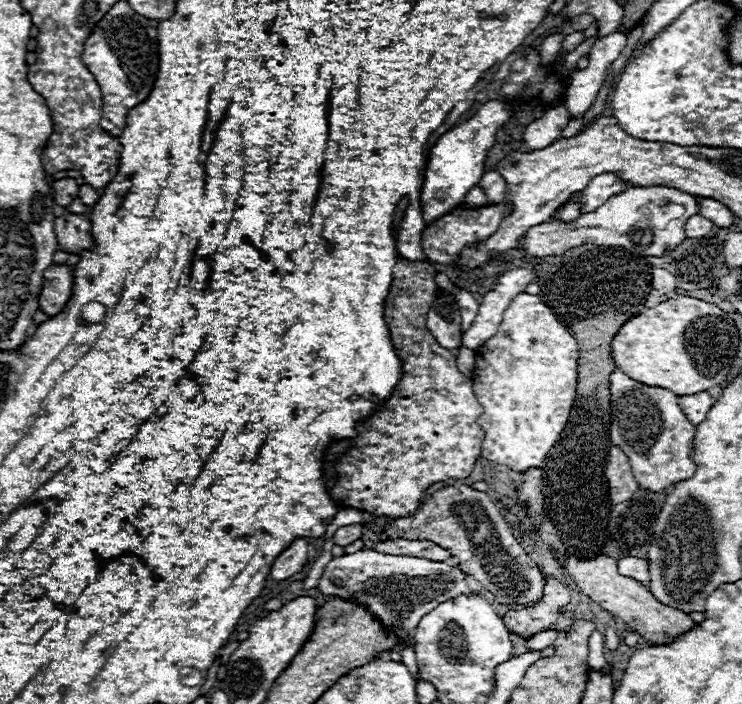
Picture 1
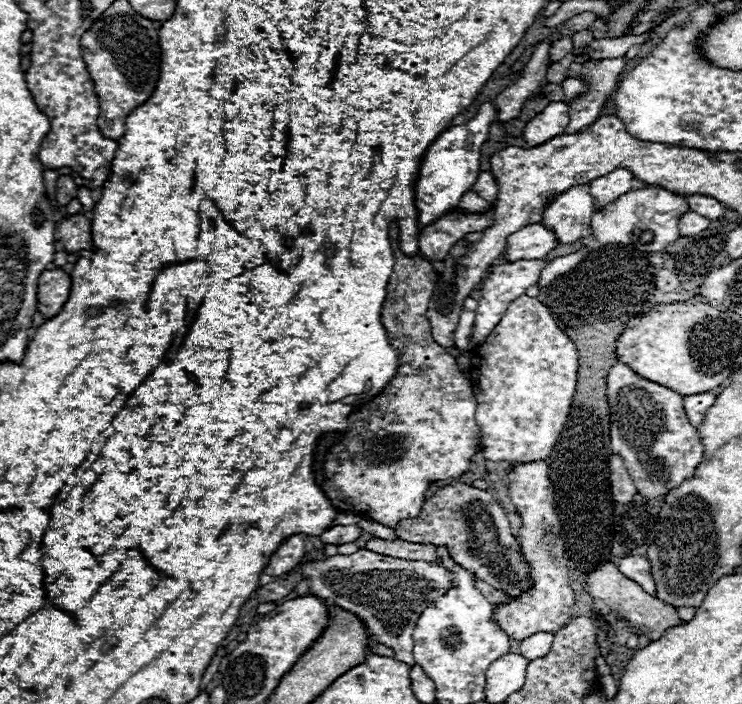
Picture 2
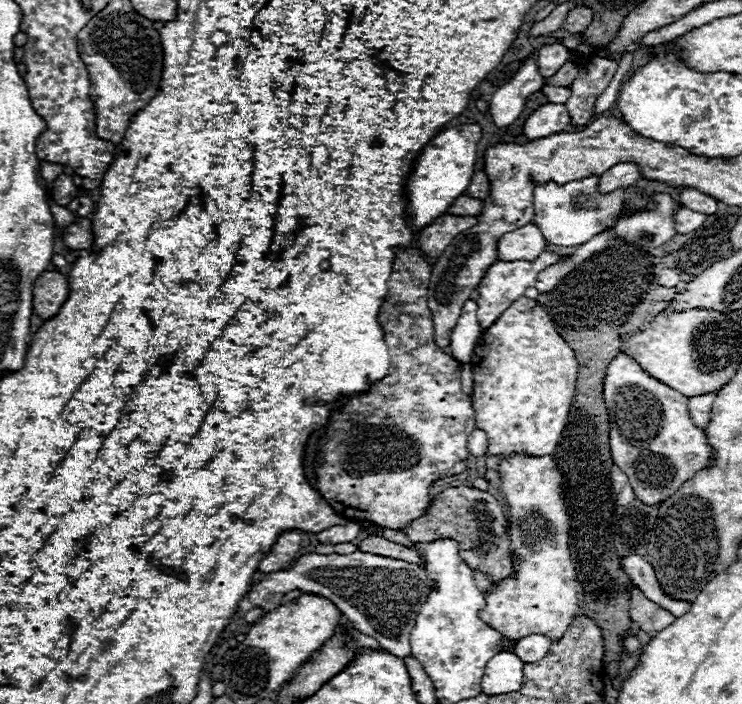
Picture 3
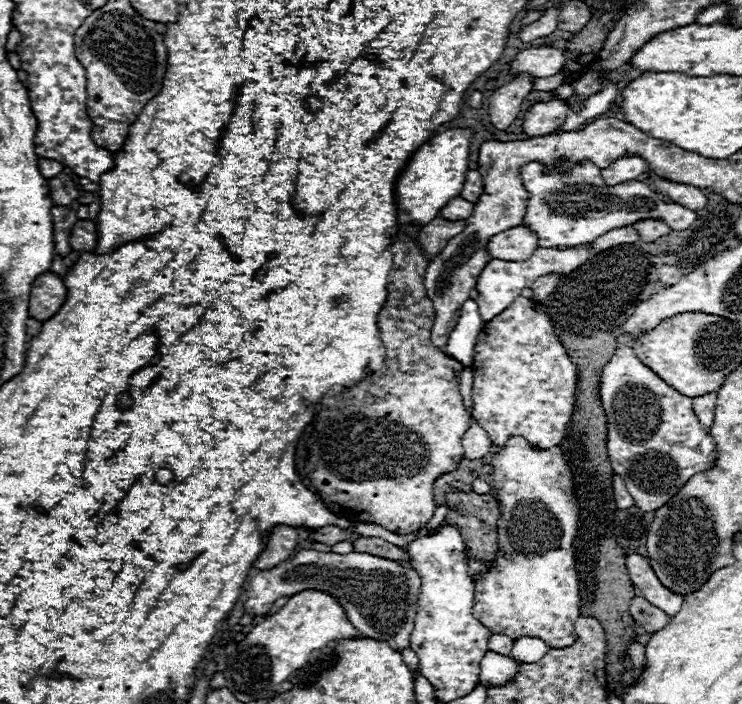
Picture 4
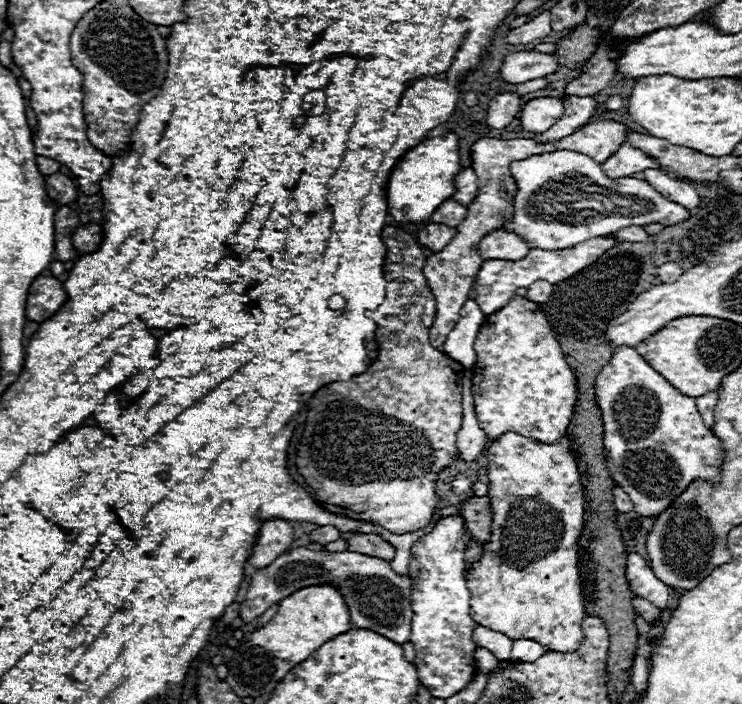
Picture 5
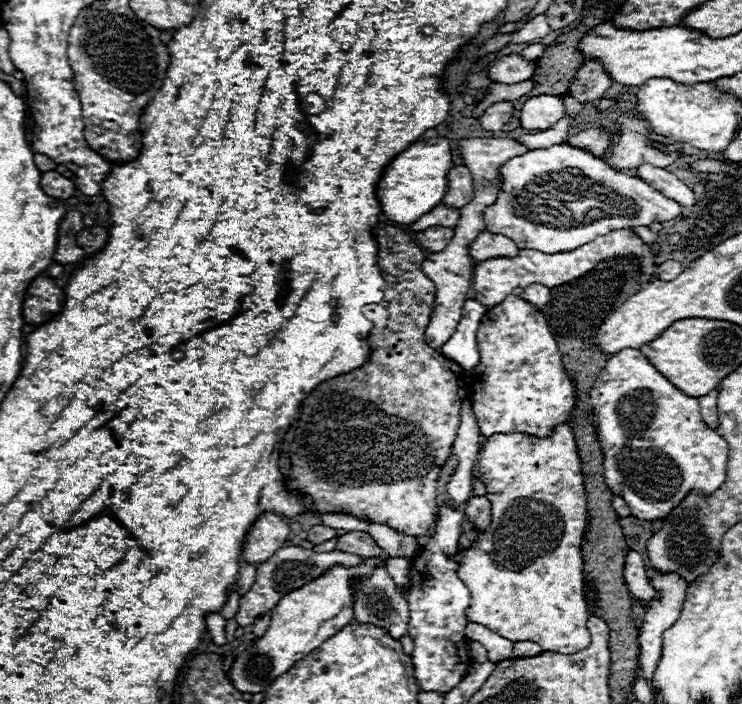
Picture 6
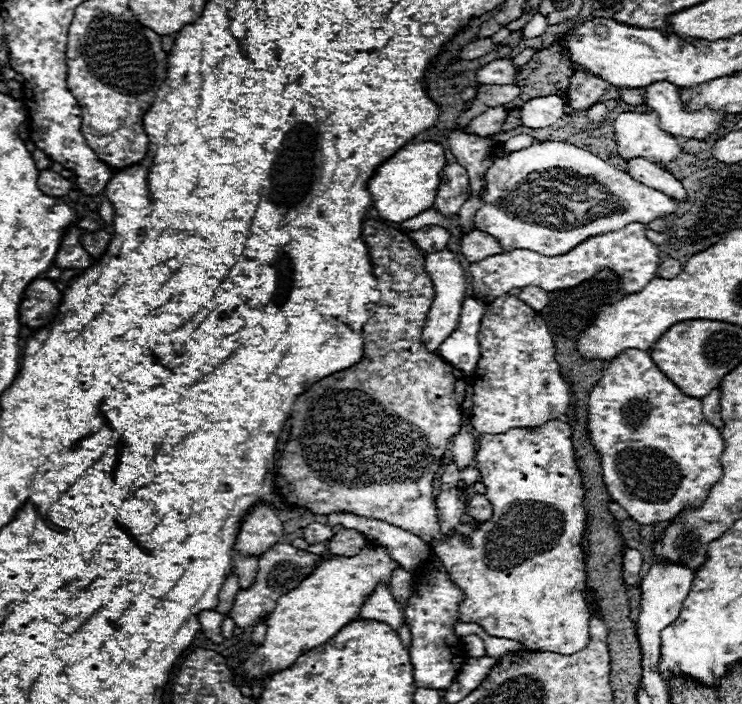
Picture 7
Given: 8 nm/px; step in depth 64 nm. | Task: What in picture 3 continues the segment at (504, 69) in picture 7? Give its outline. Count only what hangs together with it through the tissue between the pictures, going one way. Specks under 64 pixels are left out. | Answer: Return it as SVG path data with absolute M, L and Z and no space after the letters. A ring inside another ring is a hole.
M548 44L548 46L542 46L538 50L538 64L540 64L540 72L544 78L556 74L556 70L560 66L566 64L566 54L568 54L568 48L564 44Z

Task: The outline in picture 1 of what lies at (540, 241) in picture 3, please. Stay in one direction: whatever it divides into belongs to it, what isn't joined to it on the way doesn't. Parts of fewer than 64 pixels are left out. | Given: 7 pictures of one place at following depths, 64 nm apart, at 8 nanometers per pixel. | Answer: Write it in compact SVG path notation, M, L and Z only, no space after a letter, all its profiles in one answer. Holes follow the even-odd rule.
M632 186L626 192L620 192L616 196L612 196L606 204L602 204L596 212L590 214L582 214L578 220L574 222L546 222L542 226L536 226L532 230L528 230L522 248L532 254L532 256L560 256L570 248L582 246L582 244L596 244L596 246L622 246L630 252L636 252L640 256L664 256L668 250L674 250L676 246L680 246L686 240L684 234L684 226L688 222L690 216L700 214L700 206L696 202L696 196L682 192L678 188L668 188L668 186ZM674 204L682 204L684 206L684 214L682 218L674 218L666 224L666 228L656 228L652 226L650 212L652 208L666 208L666 206L674 206Z

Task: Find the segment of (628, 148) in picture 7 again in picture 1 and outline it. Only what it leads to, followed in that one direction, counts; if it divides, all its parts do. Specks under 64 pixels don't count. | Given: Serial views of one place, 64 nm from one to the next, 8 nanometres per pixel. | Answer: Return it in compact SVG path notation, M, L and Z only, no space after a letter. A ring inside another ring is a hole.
M604 174L604 176L596 176L592 180L592 184L588 184L588 188L582 192L580 196L580 212L588 214L594 212L598 206L602 206L608 198L616 196L618 192L626 190L628 184L620 182L616 176L612 174Z

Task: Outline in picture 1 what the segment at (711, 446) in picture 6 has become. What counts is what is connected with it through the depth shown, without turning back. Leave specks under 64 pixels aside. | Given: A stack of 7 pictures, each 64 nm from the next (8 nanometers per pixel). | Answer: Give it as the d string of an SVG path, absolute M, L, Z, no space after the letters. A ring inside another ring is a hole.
M616 370L610 375L610 400L612 400L612 422L610 422L610 442L620 444L630 458L632 470L640 488L660 492L668 486L690 478L696 472L696 464L690 456L692 438L696 426L692 426L674 392L664 388L644 386L624 372Z

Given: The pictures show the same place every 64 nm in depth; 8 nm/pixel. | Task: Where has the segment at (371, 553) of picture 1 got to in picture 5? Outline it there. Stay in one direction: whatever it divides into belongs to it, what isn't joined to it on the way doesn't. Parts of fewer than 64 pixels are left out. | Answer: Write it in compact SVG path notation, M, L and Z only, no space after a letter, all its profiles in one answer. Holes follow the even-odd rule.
M294 548L282 554L274 564L256 570L252 576L246 600L240 606L240 618L244 622L252 622L272 604L294 594L296 590L320 584L334 584L340 590L350 610L350 620L356 628L372 630L396 644L410 640L414 578L408 574L396 574L388 560L364 556L360 552L314 552L308 548Z

